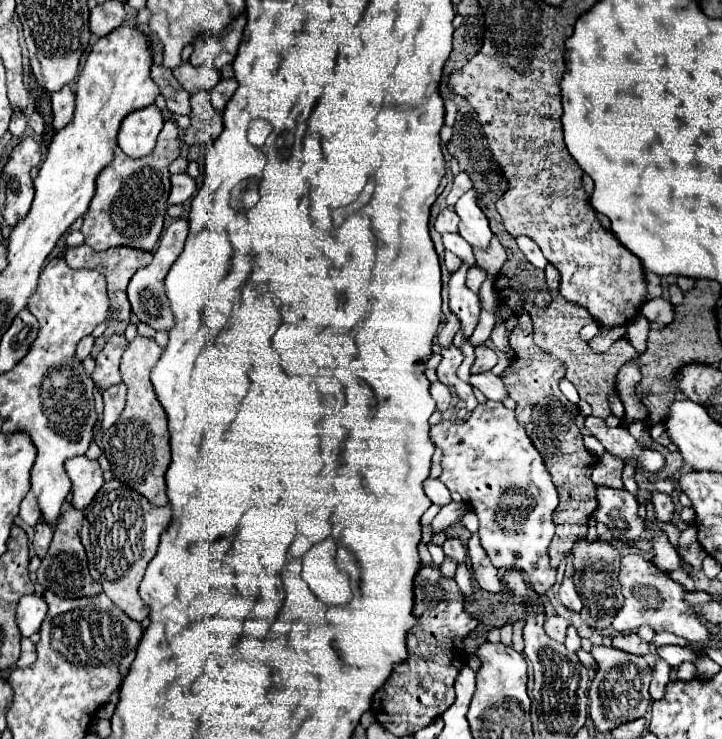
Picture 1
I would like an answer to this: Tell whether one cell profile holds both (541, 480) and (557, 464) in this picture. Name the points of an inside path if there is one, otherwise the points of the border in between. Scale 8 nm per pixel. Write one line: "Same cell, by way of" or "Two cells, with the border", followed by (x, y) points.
Two cells, with the border (522, 423), (523, 427), (527, 430), (527, 435), (533, 440), (533, 445), (541, 454), (558, 491), (560, 503), (552, 516), (555, 533)

